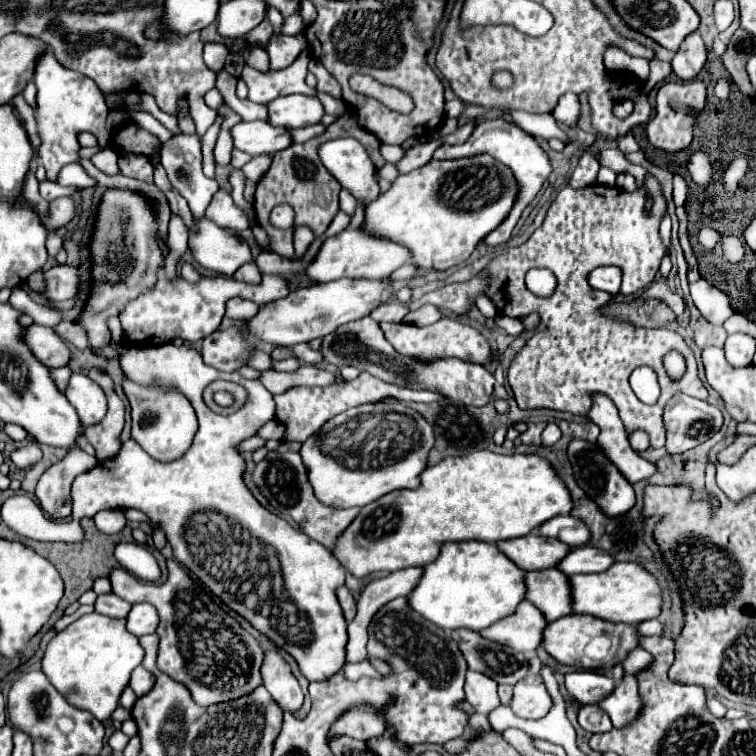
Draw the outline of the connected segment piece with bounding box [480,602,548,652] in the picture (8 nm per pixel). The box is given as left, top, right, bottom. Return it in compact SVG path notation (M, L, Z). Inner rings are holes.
M522 602L516 614L492 624L480 634L494 642L502 642L504 646L510 646L518 652L528 652L536 650L542 644L542 632L546 624L548 622L540 610L536 610L530 602Z

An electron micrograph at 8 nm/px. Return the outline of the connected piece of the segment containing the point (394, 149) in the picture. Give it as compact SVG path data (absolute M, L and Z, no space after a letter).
M382 144L380 152L382 152L386 162L395 164L405 155L406 150L402 146Z

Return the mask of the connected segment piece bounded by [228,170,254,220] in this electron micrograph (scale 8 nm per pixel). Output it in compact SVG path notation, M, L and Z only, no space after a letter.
M236 170L229 176L228 179L231 185L231 196L234 198L234 204L236 204L236 206L240 206L242 210L246 210L246 212L250 214L250 220L254 220L254 210L252 210L252 206L244 200L243 177L245 176L241 170Z

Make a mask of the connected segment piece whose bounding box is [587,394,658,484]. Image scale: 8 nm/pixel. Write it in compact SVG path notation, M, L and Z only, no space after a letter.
M596 394L587 417L600 428L598 442L606 456L632 484L656 474L656 464L644 460L638 452L630 448L624 424L608 396Z

